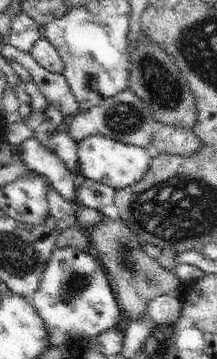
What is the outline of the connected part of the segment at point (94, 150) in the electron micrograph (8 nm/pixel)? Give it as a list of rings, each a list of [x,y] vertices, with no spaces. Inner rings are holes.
[[[99,135],[88,136],[78,142],[78,172],[87,179],[93,179],[112,186],[116,191],[134,185],[148,174],[155,152],[145,147],[114,141]]]

